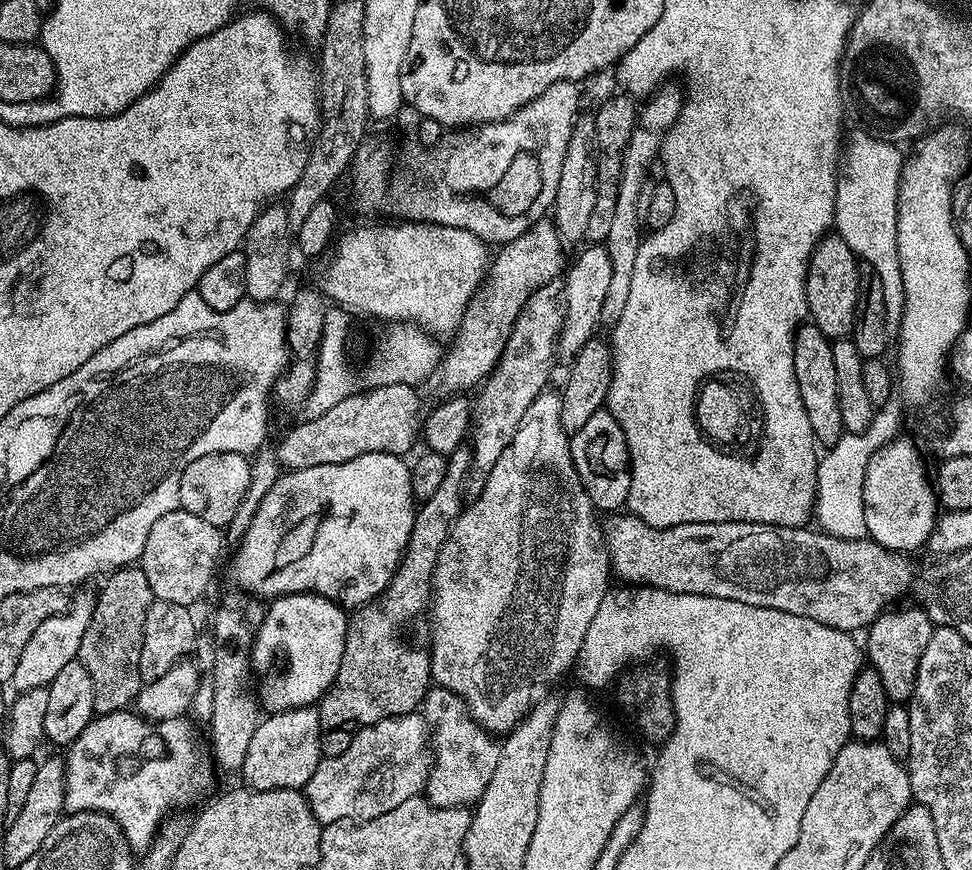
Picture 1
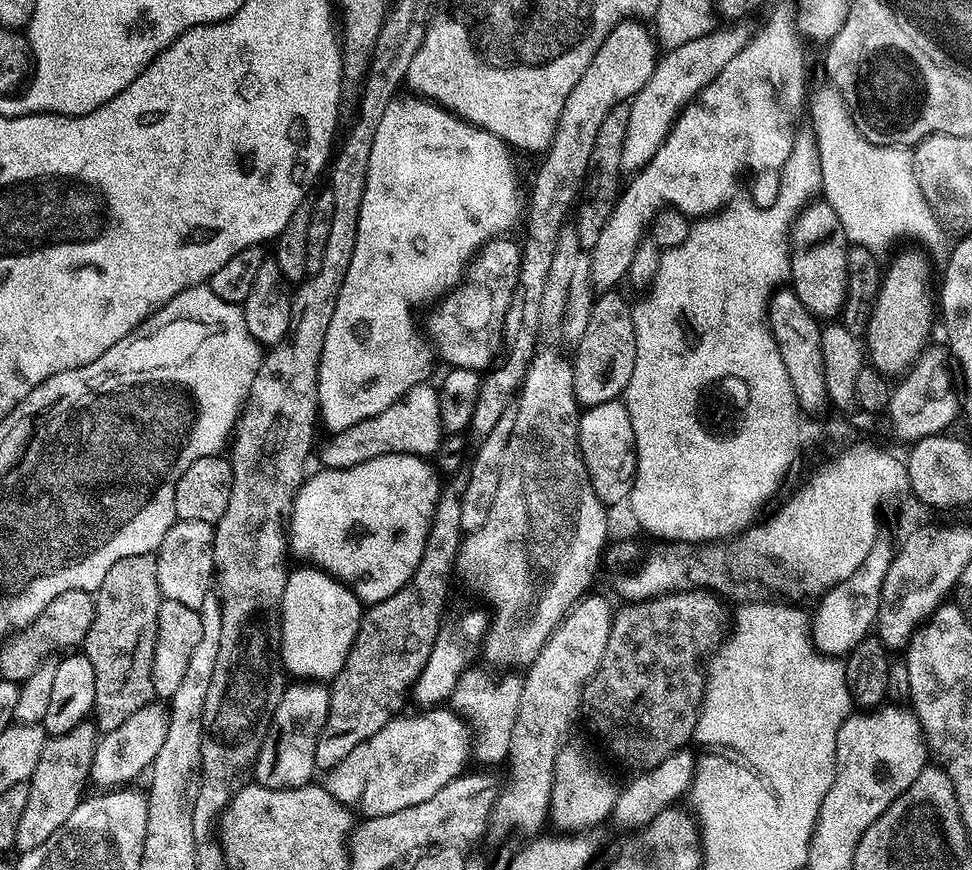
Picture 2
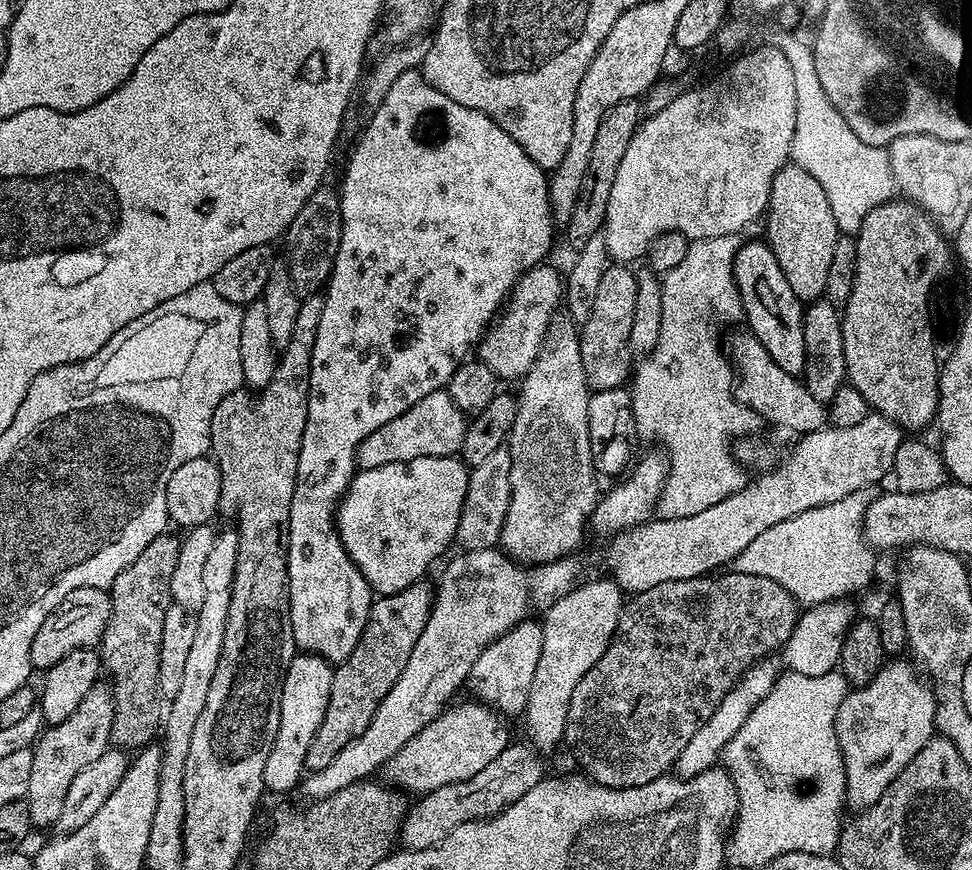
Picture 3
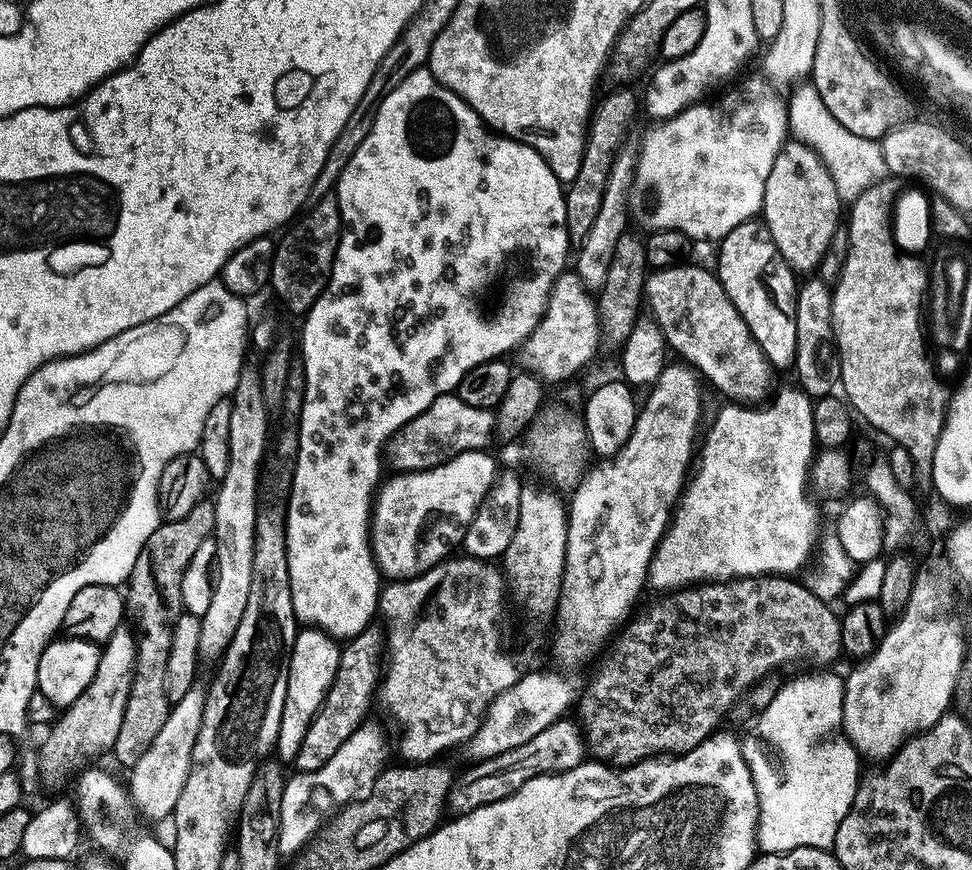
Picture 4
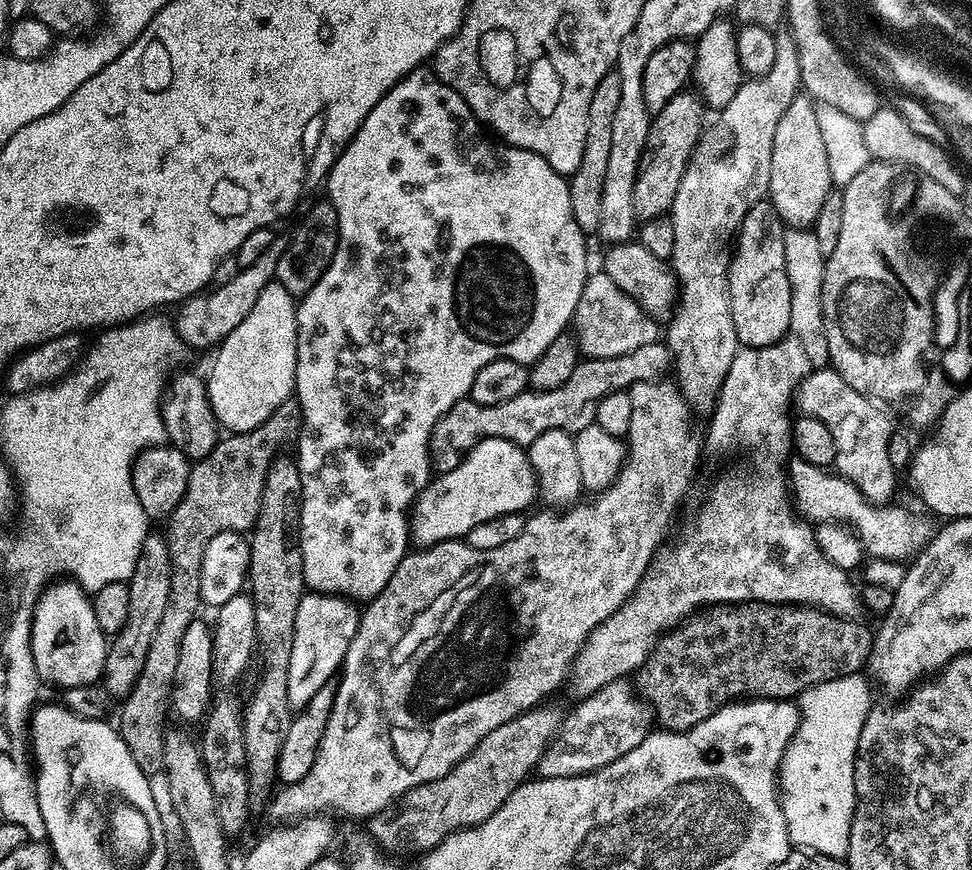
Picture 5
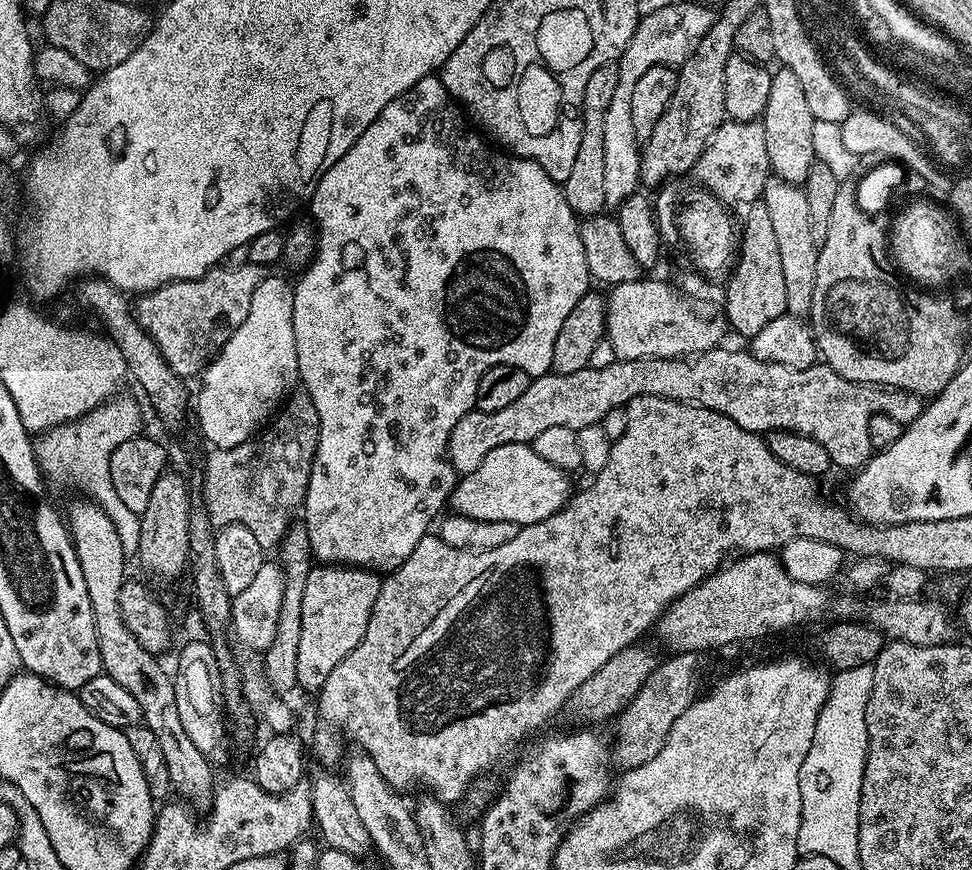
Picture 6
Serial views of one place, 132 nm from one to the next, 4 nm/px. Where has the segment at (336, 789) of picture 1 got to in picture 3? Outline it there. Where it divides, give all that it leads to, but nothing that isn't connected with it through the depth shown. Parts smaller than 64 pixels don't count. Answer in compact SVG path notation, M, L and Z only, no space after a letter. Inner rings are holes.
M453 703L445 708L438 718L434 718L434 722L430 722L421 732L414 734L414 738L410 738L410 742L406 742L406 746L402 746L402 750L398 750L398 754L394 754L394 758L388 760L386 765L387 783L408 794L411 792L423 794L438 790L438 786L446 786L450 782L474 778L474 774L478 774L478 770L490 766L490 762L494 762L494 758L498 758L498 754L502 754L502 750L507 748L510 743L508 728L503 724L505 721L502 719L501 713L489 708L487 704L471 703Z

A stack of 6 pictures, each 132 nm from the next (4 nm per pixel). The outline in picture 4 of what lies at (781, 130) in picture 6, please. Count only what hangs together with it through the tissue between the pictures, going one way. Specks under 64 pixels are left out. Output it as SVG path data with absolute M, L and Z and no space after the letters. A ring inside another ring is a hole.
M788 142L780 149L778 158L774 158L774 166L770 170L770 178L766 178L764 191L764 207L762 219L770 230L772 241L778 246L782 258L792 267L793 273L808 272L819 269L822 258L834 238L837 228L841 227L840 207L842 201L834 186L834 178L828 173L819 153L809 144Z

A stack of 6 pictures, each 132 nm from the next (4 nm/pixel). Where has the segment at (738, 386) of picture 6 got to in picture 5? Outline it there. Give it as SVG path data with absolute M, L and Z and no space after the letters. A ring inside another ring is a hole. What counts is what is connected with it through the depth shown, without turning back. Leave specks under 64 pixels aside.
M657 342L650 346L638 346L638 350L630 350L618 358L581 359L574 374L570 374L558 390L529 390L518 394L518 398L510 398L510 402L502 402L502 406L478 406L471 398L462 399L432 427L428 460L437 473L449 472L464 461L464 455L478 441L486 438L502 438L527 446L538 438L538 434L546 434L546 430L564 430L573 434L581 432L595 421L598 402L602 402L606 394L625 391L638 382L667 377L664 375L667 372L669 375L673 364L674 357L668 351L667 343ZM829 366L829 367L827 367L827 368L819 368L819 369L817 369L817 370L813 370L813 371L809 372L809 374L808 374L808 376L805 378L805 380L800 381L800 386L799 386L799 388L796 389L796 391L795 391L795 393L794 393L794 404L795 404L795 407L797 407L797 406L800 407L799 411L800 411L801 413L803 413L803 415L809 416L810 418L818 418L818 422L822 422L822 423L826 426L826 430L830 430L830 434L834 434L834 446L836 447L836 462L835 462L835 465L834 465L835 471L836 471L837 473L839 473L839 475L841 475L841 476L843 476L843 477L845 477L845 478L848 478L848 477L851 477L851 476L853 475L853 474L851 473L851 472L852 472L852 464L869 464L869 466L872 467L872 469L869 470L868 476L855 476L855 475L853 475L853 476L851 477L852 485L854 485L855 488L857 488L858 491L860 491L860 493L862 493L862 495L865 496L866 499L869 500L869 502L871 502L871 504L878 504L878 505L881 505L881 506L887 505L887 504L889 503L889 501L891 501L891 500L888 500L888 499L890 499L891 496L894 495L895 492L896 492L896 480L895 480L895 478L892 477L892 476L884 476L885 468L886 468L886 465L887 465L887 462L888 462L888 442L889 442L890 438L892 437L892 433L893 433L893 431L894 431L894 425L892 425L892 416L891 416L890 413L887 412L886 409L884 409L884 408L887 408L887 407L885 407L885 405L884 405L883 403L877 402L877 401L875 401L875 400L873 400L873 399L871 399L871 398L869 398L869 397L867 397L867 396L864 396L864 395L863 395L862 393L860 393L858 390L854 390L850 385L848 385L848 384L844 381L844 379L842 379L842 378L840 377L840 375L836 372L836 369L833 368L833 367L831 367L831 366Z

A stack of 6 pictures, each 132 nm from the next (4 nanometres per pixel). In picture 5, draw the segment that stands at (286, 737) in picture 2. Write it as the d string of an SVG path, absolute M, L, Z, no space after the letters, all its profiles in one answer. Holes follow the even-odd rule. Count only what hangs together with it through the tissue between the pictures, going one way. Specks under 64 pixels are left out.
M309 591L302 602L298 602L298 615L294 617L294 642L290 646L290 670L286 670L286 698L290 698L293 710L305 708L322 686L333 683L346 658L346 650L350 650L350 642L354 642L360 613L361 609L353 601L342 596L328 596L324 592Z

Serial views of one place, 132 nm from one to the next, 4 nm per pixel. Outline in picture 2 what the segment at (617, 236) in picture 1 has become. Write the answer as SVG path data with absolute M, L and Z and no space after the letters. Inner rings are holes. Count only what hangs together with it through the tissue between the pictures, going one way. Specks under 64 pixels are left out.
M736 22L728 26L732 28L717 27L702 38L694 38L682 46L667 49L657 59L654 74L650 74L642 90L628 104L630 122L626 122L626 140L622 142L620 162L625 173L635 174L648 165L658 146L662 146L662 142L668 137L668 131L672 129L672 124L682 109L692 103L711 80L718 78L722 66L731 62L734 54L747 46L750 32L744 26L743 23Z

